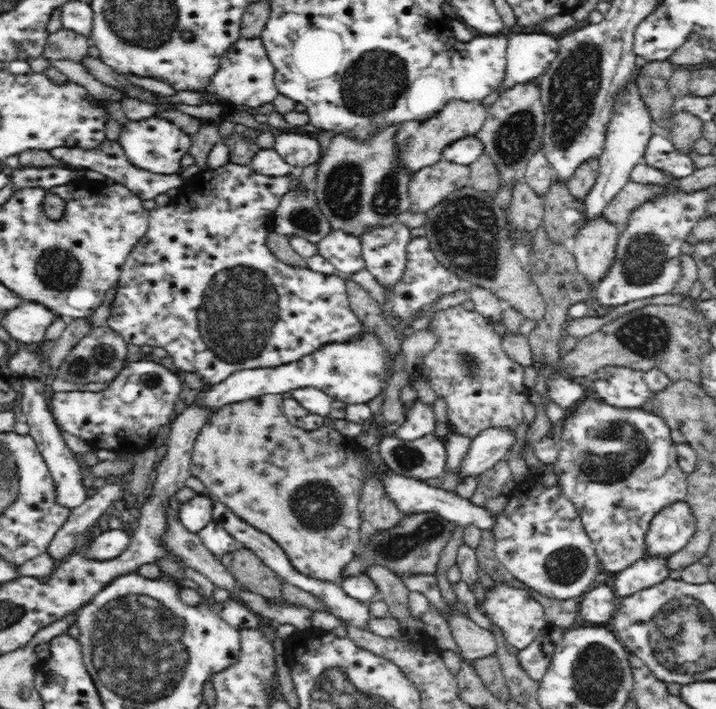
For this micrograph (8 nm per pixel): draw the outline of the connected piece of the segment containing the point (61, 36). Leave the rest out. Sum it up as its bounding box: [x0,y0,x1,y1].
[41,28,92,63]

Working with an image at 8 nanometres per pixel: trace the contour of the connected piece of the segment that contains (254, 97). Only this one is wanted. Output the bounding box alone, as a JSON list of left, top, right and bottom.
[207,37,278,108]

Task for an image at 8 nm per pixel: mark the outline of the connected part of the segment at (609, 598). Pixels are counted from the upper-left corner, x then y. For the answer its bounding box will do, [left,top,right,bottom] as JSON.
[579,584,616,624]

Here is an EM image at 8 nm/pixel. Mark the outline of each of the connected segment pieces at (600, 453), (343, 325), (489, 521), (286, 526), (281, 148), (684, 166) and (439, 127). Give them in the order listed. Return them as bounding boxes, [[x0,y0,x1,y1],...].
[[553,397,688,572],[106,162,368,385],[381,468,496,531],[191,394,366,585],[273,131,323,168],[642,134,697,179],[395,100,487,174]]

